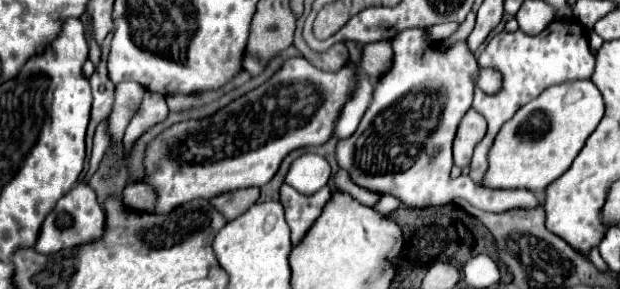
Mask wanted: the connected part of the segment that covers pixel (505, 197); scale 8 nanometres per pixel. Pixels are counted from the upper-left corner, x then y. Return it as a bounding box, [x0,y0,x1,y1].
[335,28,539,212]

